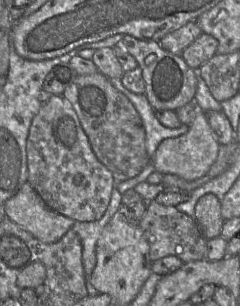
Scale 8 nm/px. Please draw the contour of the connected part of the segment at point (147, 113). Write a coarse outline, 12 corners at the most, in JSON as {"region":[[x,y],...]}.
{"region":[[118,78],[110,81],[130,100],[145,129],[150,158],[161,141],[180,136],[189,126],[163,126],[144,94],[129,91]]}

